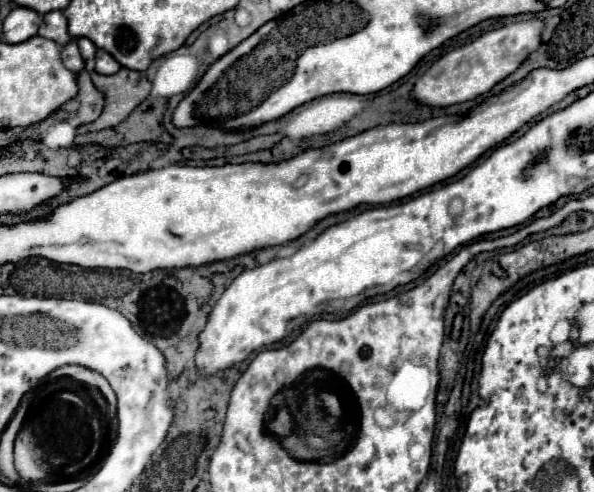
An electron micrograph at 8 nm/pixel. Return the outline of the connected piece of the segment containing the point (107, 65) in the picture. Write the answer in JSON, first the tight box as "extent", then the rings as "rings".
{"extent":[95,50,121,74],"rings":[[[97,50],[95,60],[97,60],[95,70],[97,70],[99,74],[115,74],[115,72],[121,68],[121,64],[119,64],[111,54],[107,54],[105,50]]]}

